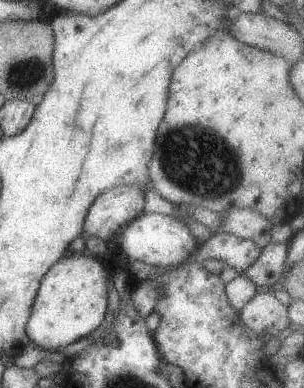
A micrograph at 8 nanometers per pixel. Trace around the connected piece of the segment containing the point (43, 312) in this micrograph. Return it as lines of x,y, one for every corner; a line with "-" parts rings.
68,252
57,260
39,283
25,325
25,334
29,340
37,348
53,352
97,329
105,316
110,271
109,264
101,264
91,256

